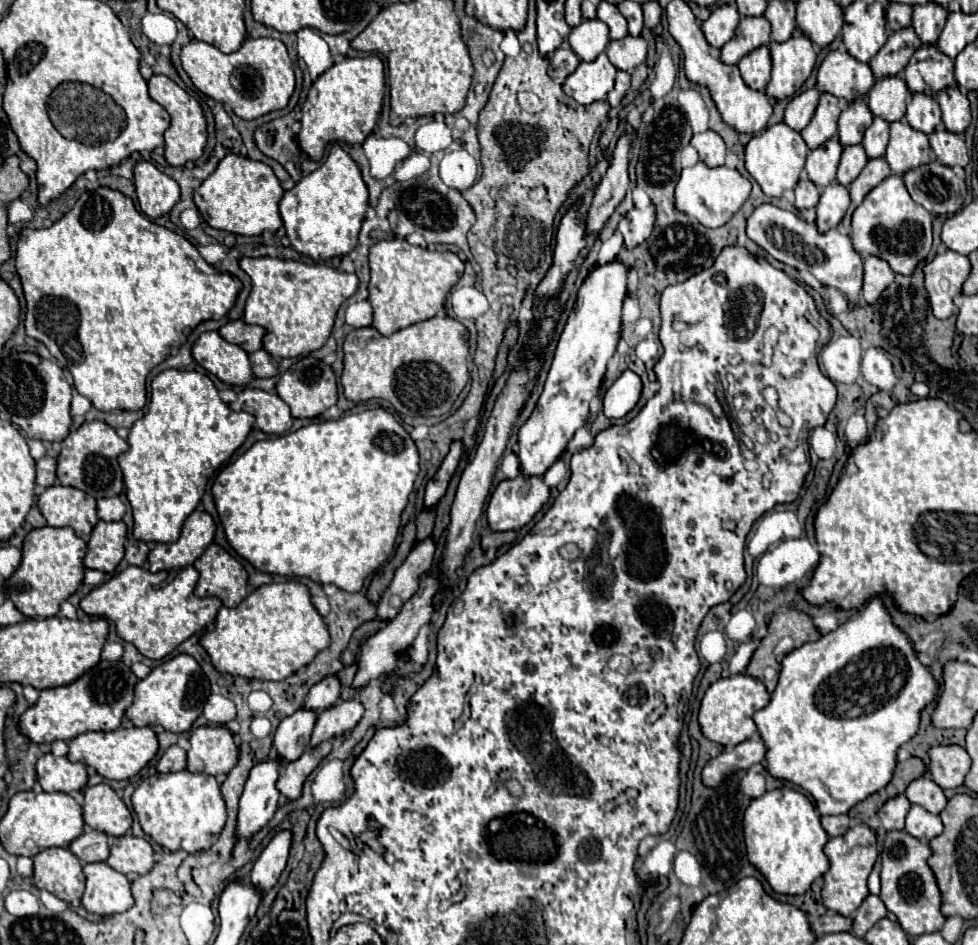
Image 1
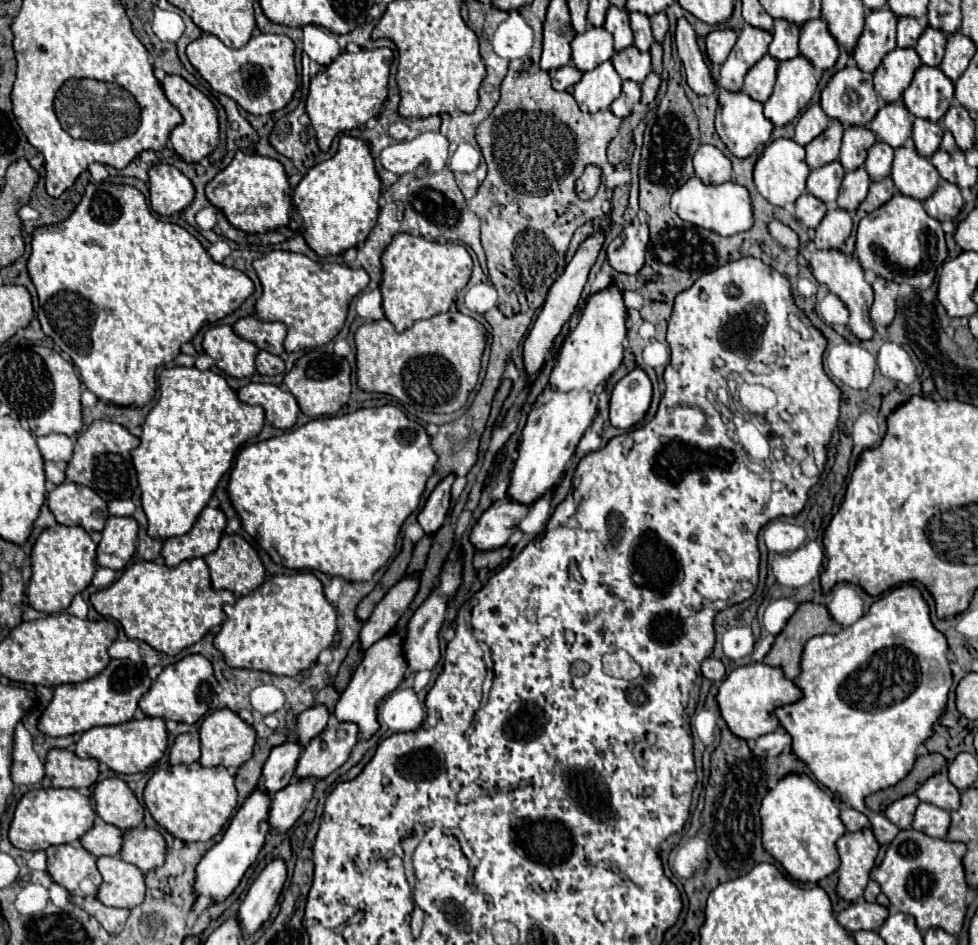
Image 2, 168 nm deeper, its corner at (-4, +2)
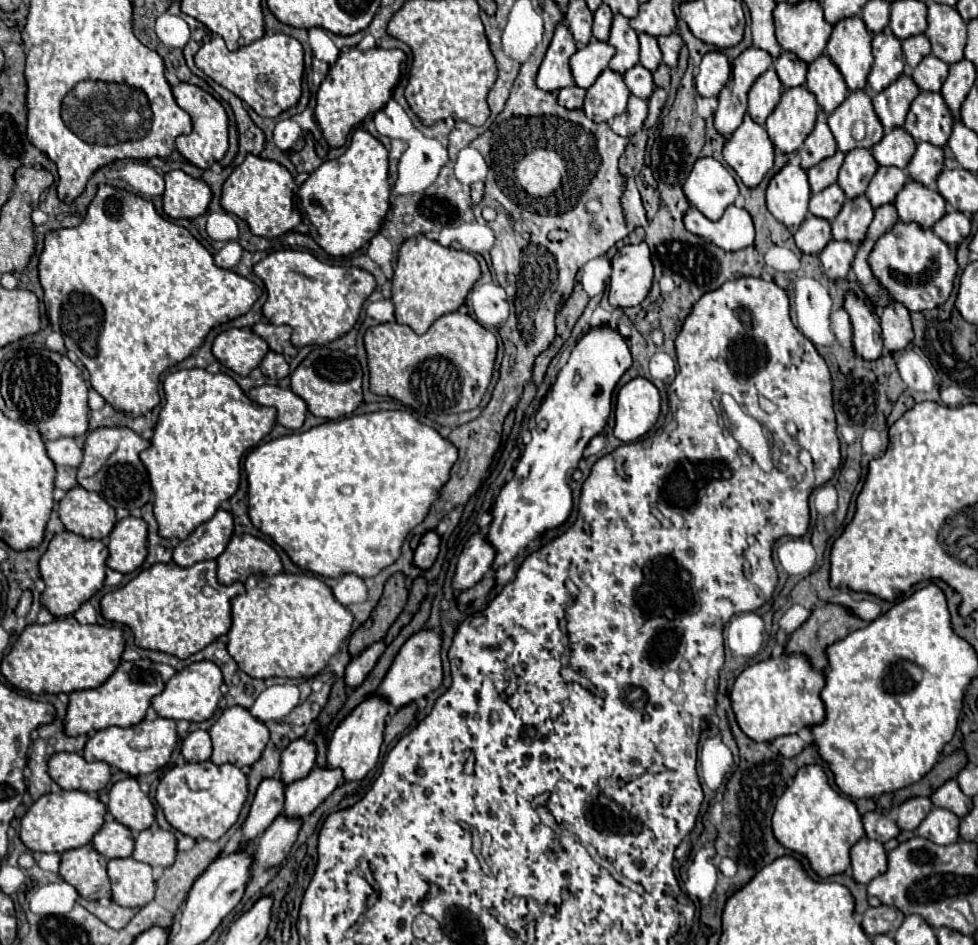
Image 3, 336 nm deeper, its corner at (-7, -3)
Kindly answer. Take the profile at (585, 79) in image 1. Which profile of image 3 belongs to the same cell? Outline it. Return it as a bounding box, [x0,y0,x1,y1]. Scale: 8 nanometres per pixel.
[583,69,631,123]

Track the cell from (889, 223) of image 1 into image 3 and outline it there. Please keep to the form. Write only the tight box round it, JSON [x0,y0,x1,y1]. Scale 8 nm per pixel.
[869,223,957,311]

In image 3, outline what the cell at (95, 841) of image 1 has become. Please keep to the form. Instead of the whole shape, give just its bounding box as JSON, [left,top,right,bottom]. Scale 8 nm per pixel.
[93,821,133,859]

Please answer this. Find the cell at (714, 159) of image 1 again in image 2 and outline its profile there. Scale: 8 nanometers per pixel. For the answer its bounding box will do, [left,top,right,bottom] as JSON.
[694,144,732,182]

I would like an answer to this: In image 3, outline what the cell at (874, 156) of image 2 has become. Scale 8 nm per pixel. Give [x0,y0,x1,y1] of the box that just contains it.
[867,167,909,209]

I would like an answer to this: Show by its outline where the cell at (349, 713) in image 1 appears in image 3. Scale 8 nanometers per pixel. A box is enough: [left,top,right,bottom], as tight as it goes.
[285,767,343,819]

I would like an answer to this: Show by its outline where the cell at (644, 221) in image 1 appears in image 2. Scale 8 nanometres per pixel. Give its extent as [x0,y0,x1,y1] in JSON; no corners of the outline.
[608,224,648,274]

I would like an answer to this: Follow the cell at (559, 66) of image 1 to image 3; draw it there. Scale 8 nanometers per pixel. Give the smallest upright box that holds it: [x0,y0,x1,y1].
[557,87,585,109]

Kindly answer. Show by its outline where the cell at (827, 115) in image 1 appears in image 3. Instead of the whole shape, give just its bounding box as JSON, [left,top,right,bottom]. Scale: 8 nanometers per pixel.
[807,151,845,195]

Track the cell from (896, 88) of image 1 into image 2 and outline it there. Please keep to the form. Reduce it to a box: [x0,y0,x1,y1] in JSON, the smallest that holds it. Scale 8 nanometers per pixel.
[870,100,912,148]

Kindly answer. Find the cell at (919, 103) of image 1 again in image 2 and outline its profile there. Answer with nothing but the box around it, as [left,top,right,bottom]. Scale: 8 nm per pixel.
[912,118,944,156]

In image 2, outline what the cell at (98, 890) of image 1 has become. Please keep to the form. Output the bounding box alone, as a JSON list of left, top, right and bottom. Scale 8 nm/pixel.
[96,856,144,908]

